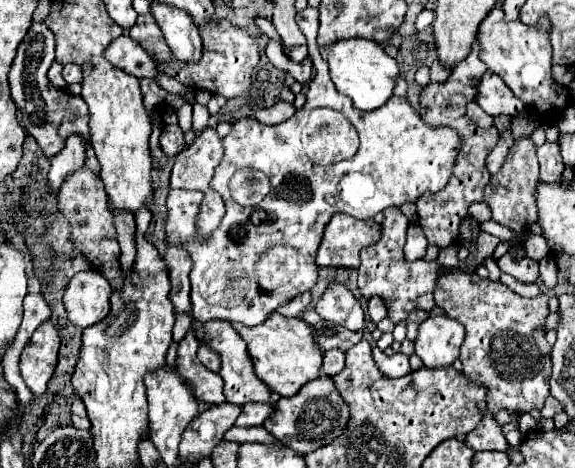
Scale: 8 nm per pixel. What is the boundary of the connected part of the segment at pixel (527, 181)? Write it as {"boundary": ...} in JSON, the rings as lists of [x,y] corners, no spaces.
{"boundary":[[[530,138],[514,140],[514,146],[510,148],[508,156],[504,158],[502,168],[490,178],[486,186],[484,200],[492,210],[492,220],[512,228],[518,232],[518,238],[510,242],[510,246],[522,246],[524,240],[530,234],[530,224],[536,222],[536,182],[538,182],[538,160],[536,160],[536,146]]]}

